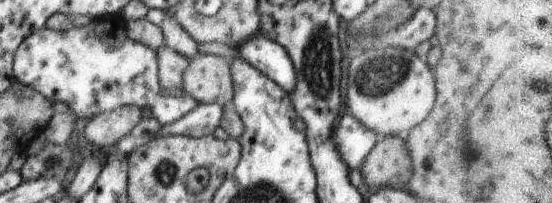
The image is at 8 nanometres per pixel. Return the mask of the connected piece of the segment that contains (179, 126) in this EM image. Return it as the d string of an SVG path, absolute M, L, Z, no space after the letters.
M216 103L202 104L179 118L171 125L161 126L156 137L162 135L184 135L187 137L205 137L212 135L223 117L223 107Z

